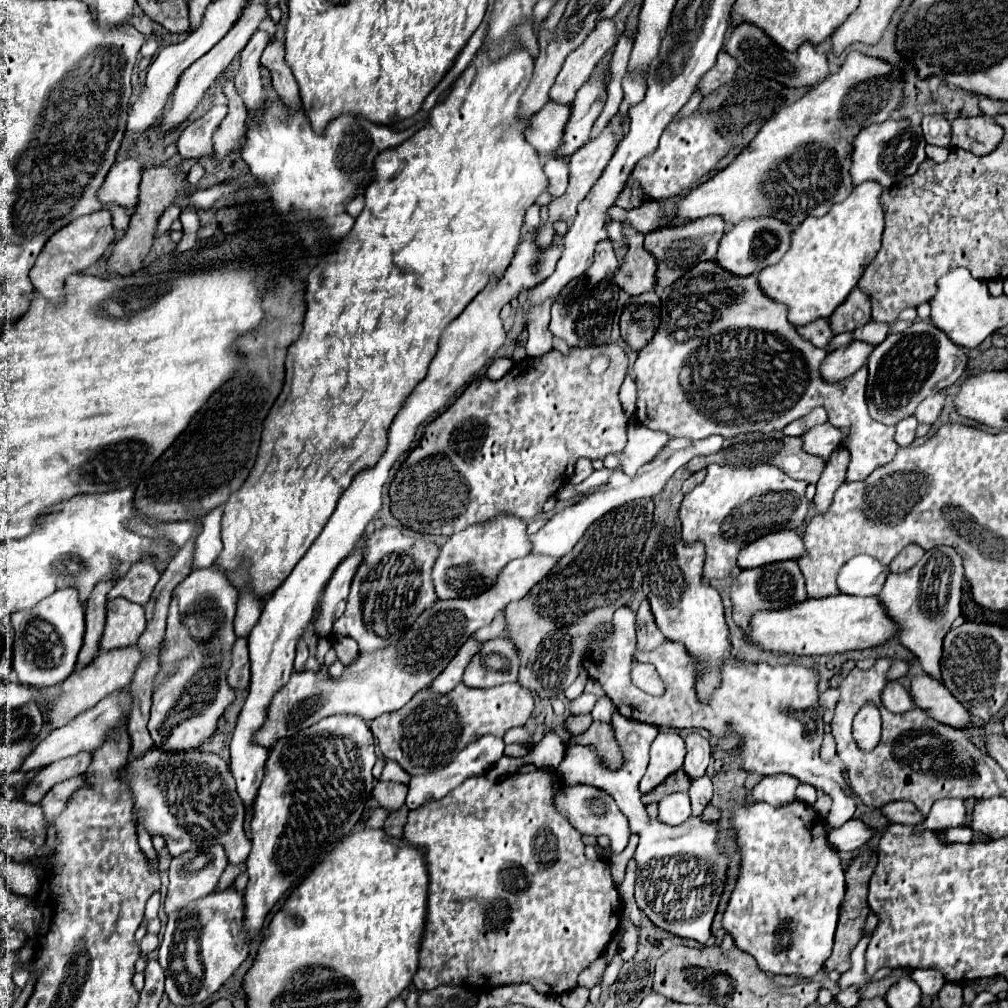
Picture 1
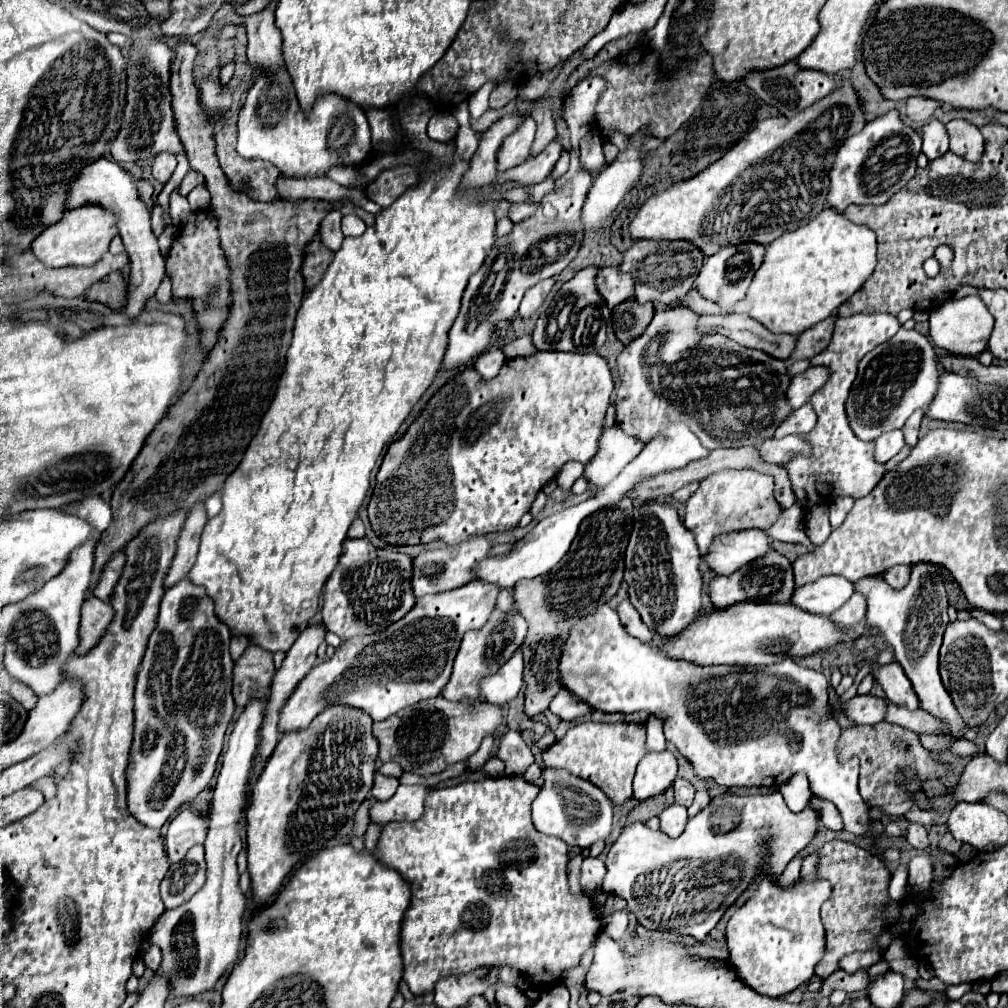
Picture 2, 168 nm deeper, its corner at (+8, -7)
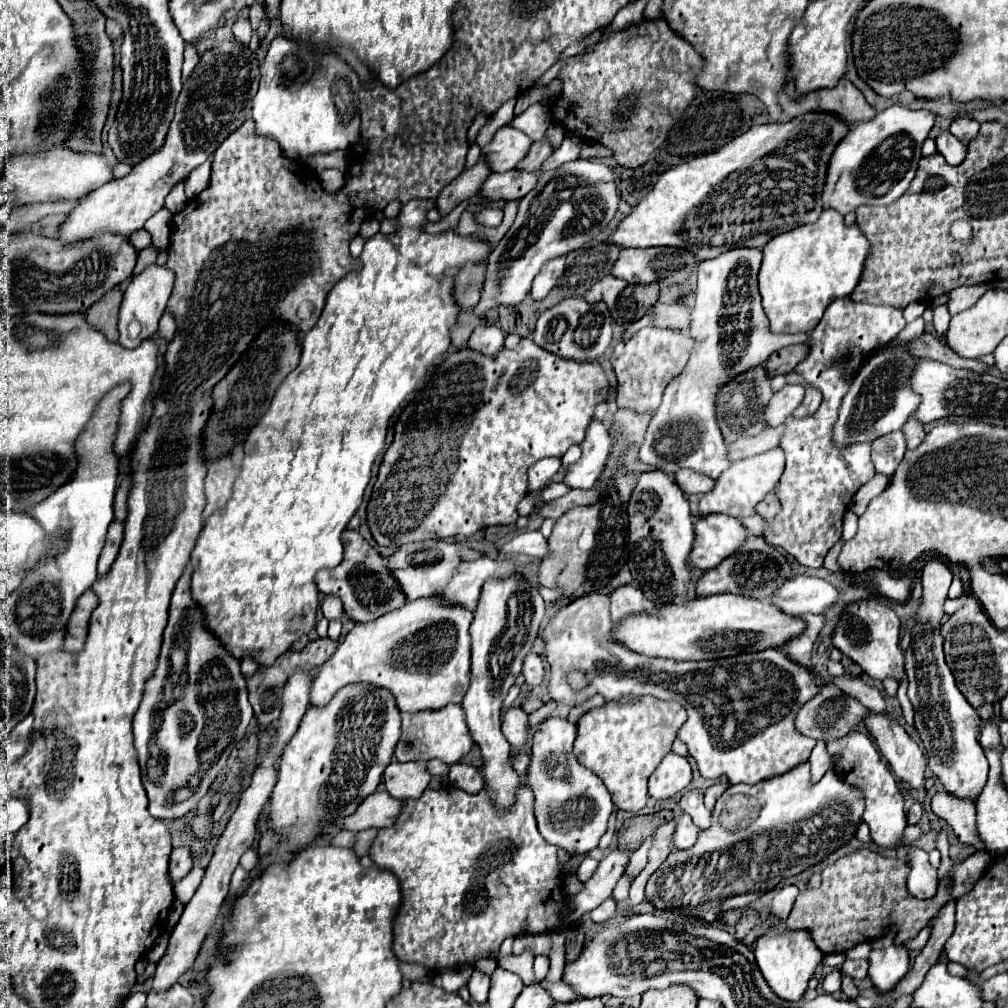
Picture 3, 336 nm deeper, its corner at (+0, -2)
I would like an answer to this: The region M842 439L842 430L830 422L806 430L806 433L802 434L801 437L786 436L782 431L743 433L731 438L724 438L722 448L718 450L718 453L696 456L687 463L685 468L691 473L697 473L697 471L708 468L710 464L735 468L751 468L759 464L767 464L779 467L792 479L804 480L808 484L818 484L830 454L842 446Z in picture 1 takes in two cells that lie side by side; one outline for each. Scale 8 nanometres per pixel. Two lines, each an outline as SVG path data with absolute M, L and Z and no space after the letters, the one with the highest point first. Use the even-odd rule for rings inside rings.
M830 422L817 425L801 435L803 448L819 459L829 460L830 454L842 446L842 430Z
M754 431L738 434L738 436L731 438L724 438L722 448L718 450L718 453L696 456L687 463L685 468L691 473L697 473L697 471L708 468L710 464L727 465L735 468L751 468L759 464L775 465L792 479L804 480L808 484L818 484L826 468L827 460L819 459L818 456L805 451L801 437L786 436L782 431L771 433Z

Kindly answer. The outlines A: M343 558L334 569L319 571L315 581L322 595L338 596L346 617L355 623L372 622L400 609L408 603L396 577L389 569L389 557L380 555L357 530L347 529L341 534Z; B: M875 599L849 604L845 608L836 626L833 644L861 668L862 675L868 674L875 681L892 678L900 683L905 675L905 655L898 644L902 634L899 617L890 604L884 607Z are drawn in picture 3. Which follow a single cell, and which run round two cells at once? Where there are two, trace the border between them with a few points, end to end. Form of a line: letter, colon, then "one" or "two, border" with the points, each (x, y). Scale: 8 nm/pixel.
A: one
B: one

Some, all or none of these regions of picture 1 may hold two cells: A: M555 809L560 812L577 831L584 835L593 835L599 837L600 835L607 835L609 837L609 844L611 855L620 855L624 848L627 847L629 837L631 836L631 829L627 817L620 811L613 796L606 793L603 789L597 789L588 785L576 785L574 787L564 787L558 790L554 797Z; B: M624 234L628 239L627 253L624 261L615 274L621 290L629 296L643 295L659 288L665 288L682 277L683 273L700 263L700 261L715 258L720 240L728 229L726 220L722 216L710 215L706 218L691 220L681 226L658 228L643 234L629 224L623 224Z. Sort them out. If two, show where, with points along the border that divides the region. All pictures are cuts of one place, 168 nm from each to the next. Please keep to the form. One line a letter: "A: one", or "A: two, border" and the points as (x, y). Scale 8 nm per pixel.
A: one
B: two, border (645, 234), (642, 243), (656, 261), (658, 288)

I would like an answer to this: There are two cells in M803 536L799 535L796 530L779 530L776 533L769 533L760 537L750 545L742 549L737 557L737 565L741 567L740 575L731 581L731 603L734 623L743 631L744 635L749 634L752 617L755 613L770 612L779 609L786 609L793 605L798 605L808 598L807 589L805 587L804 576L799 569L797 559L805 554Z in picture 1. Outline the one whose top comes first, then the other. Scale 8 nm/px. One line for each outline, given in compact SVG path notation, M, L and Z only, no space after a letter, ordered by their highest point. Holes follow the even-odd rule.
M779 530L750 542L738 555L737 565L746 570L780 561L797 561L805 552L803 536L796 530Z
M793 560L742 570L740 575L731 581L730 597L733 622L738 625L744 635L749 634L750 622L755 613L786 609L809 599L804 576L799 569L799 562Z

